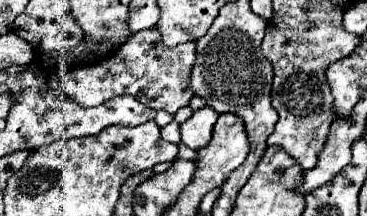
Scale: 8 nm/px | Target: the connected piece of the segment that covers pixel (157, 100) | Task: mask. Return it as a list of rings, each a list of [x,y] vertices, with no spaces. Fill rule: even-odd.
[[[152,27],[134,33],[132,39],[120,45],[118,51],[112,53],[108,59],[96,65],[84,65],[66,71],[60,81],[64,85],[66,95],[82,107],[96,107],[118,95],[132,95],[146,107],[164,109],[166,113],[174,115],[180,107],[186,107],[188,99],[192,99],[194,95],[188,87],[192,63],[196,59],[194,49],[194,41],[186,41],[176,47],[166,47],[160,37],[160,31]]]

